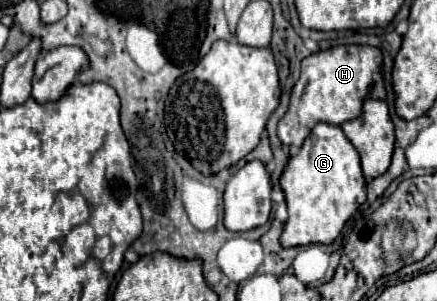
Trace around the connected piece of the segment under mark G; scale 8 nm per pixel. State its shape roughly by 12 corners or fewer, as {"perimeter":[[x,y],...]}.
{"perimeter":[[315,125],[281,187],[285,249],[333,243],[367,199],[343,129]]}

